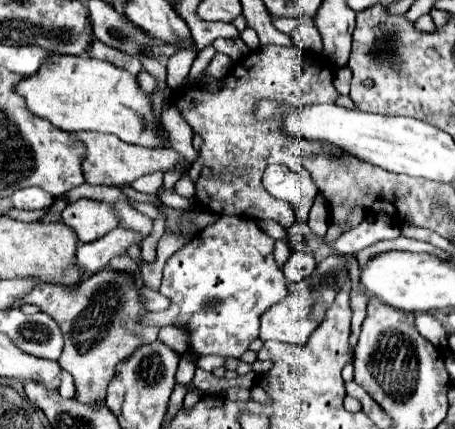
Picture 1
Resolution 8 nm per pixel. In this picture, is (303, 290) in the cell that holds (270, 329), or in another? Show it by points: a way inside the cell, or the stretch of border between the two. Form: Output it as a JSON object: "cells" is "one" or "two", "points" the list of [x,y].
{"cells":"one","points":[[286,324]]}

